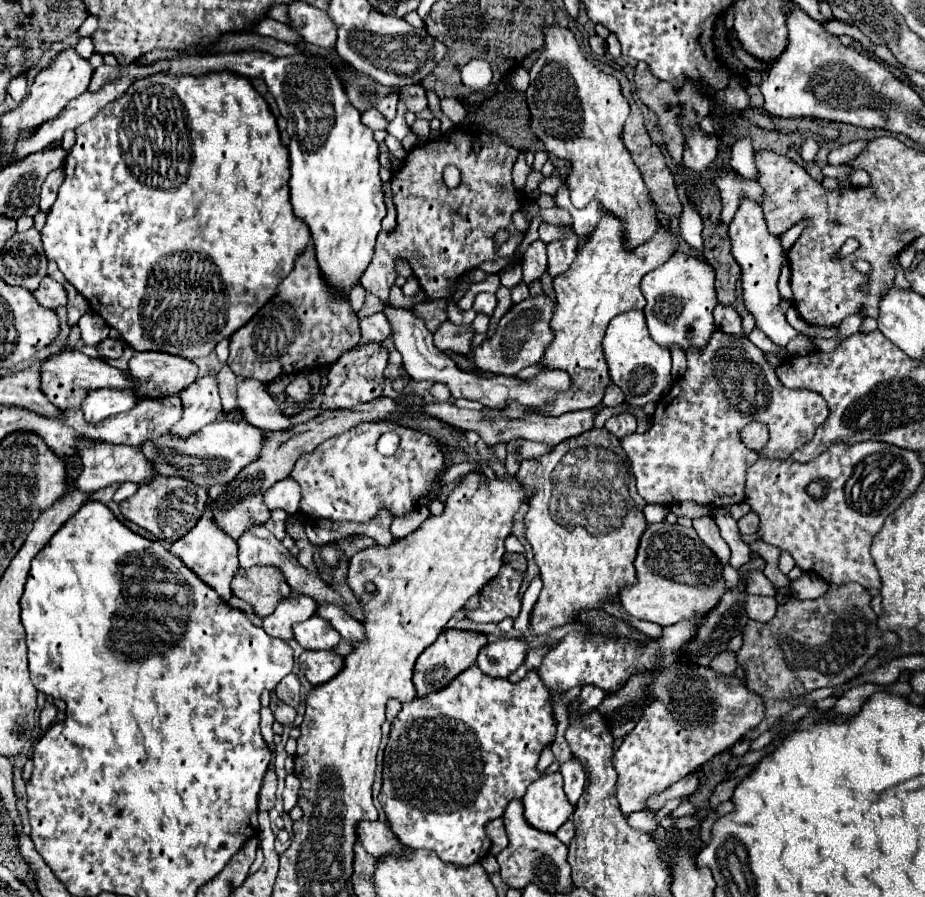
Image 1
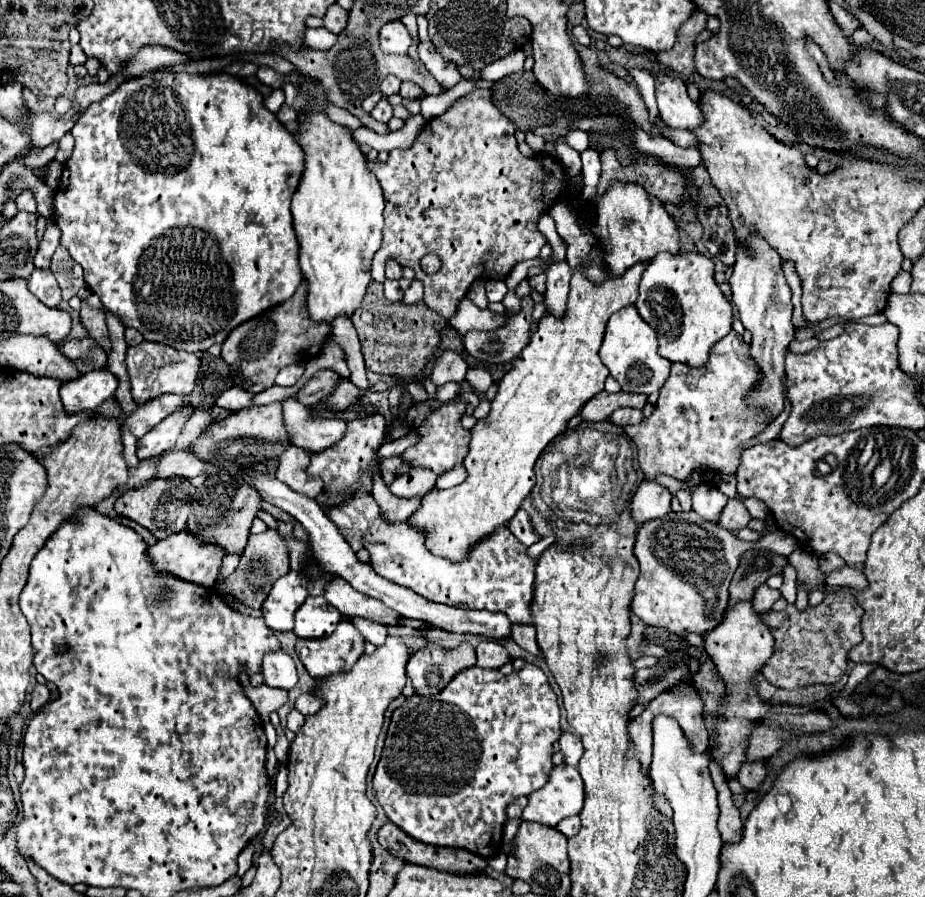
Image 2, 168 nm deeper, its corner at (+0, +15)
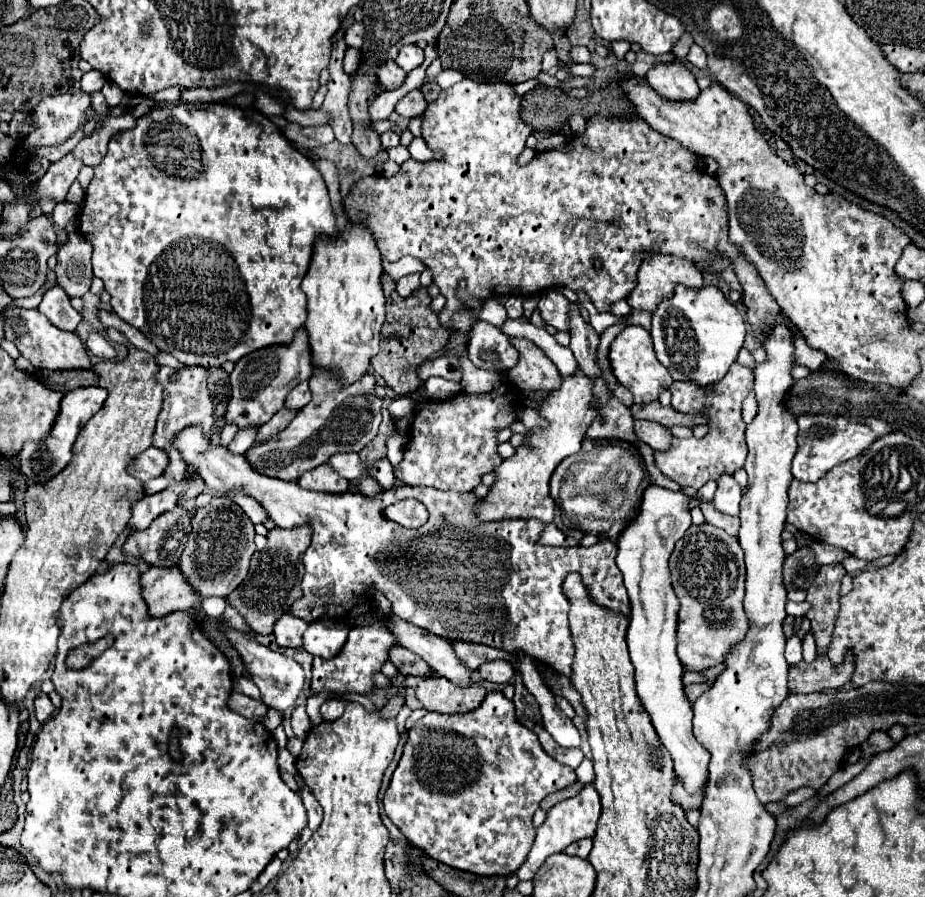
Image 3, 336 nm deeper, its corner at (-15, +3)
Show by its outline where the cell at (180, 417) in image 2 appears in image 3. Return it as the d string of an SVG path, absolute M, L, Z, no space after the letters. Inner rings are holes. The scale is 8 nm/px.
M149 447L143 453L139 453L139 457L135 457L135 461L127 467L127 471L133 473L139 481L149 481L159 477L165 467L167 467L167 453Z

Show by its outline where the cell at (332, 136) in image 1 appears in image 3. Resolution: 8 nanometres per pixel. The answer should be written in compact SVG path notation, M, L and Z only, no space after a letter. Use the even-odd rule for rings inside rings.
M347 221L347 231L335 241L323 237L315 245L311 267L301 283L307 295L309 349L313 367L337 375L341 385L361 379L371 359L379 353L379 331L385 321L385 297L381 287L381 253L375 239L361 225Z

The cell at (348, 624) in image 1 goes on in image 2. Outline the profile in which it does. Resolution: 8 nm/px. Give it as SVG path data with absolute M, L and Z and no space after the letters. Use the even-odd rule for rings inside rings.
M344 617L344 619L350 621L366 637L366 641L370 641L374 645L384 645L384 641L388 637L388 627L386 625L374 623L374 621L364 619L364 617Z

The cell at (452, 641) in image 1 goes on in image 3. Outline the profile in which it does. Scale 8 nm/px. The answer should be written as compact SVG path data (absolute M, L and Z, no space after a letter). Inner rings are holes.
M443 677L421 679L417 685L417 699L427 711L435 713L469 713L481 705L487 691L483 683L475 683L467 689L455 687Z

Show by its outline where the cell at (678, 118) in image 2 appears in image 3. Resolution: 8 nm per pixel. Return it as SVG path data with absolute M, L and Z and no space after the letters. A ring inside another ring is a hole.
M675 59L671 63L657 63L653 65L645 79L653 85L653 89L673 101L689 101L695 99L699 95L699 85L695 81L695 75L691 73L691 69Z

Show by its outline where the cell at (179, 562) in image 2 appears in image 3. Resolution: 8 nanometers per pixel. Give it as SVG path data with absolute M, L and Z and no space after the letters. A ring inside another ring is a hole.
M151 567L141 575L139 583L143 589L143 601L147 601L147 611L151 613L151 617L165 617L173 611L185 611L201 601L177 567Z

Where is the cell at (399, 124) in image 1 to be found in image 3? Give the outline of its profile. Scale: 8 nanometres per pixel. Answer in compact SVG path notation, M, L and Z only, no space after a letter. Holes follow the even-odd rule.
M385 61L379 67L379 81L387 87L387 89L397 89L403 85L407 73L395 65L395 61Z

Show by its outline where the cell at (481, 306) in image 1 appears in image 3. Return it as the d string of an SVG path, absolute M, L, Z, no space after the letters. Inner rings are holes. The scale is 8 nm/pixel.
M509 297L509 301L505 303L505 309L507 309L507 317L511 319L519 319L523 315L523 299L521 297Z

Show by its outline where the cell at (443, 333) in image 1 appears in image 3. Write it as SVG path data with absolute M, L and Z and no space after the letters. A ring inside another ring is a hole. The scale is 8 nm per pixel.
M511 339L511 343L519 351L521 359L521 365L515 367L515 379L511 379L513 385L523 391L559 389L561 375L555 363L537 345L527 339Z

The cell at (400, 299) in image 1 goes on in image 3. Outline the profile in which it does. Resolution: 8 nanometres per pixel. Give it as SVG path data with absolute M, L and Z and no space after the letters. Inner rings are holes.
M411 273L411 275L405 275L397 281L397 293L401 297L409 297L415 289L419 287L419 273Z

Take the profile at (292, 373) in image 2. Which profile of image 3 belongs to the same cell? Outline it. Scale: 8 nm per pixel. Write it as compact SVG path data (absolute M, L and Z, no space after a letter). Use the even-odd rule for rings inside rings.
M307 381L299 383L297 387L293 387L285 399L285 407L291 409L291 411L299 411L303 409L307 403L311 401L311 391L309 391L309 385Z

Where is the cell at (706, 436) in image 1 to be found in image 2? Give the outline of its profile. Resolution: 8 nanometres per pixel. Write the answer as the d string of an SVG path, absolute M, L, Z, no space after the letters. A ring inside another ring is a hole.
M734 329L716 341L704 367L672 363L670 377L660 389L654 413L640 425L628 425L626 435L638 447L638 465L646 481L664 473L686 479L698 469L718 475L734 475L740 467L740 445L754 439L770 425L770 417L760 407L750 407L746 395L762 381L760 365L750 355L750 345Z

